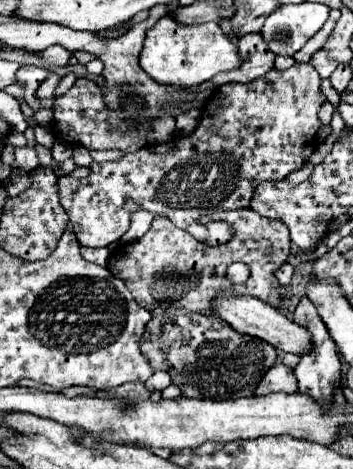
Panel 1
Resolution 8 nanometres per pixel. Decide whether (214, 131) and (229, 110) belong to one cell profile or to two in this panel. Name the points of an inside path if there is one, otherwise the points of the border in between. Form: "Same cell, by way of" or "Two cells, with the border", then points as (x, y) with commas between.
Same cell, by way of (214, 130)

